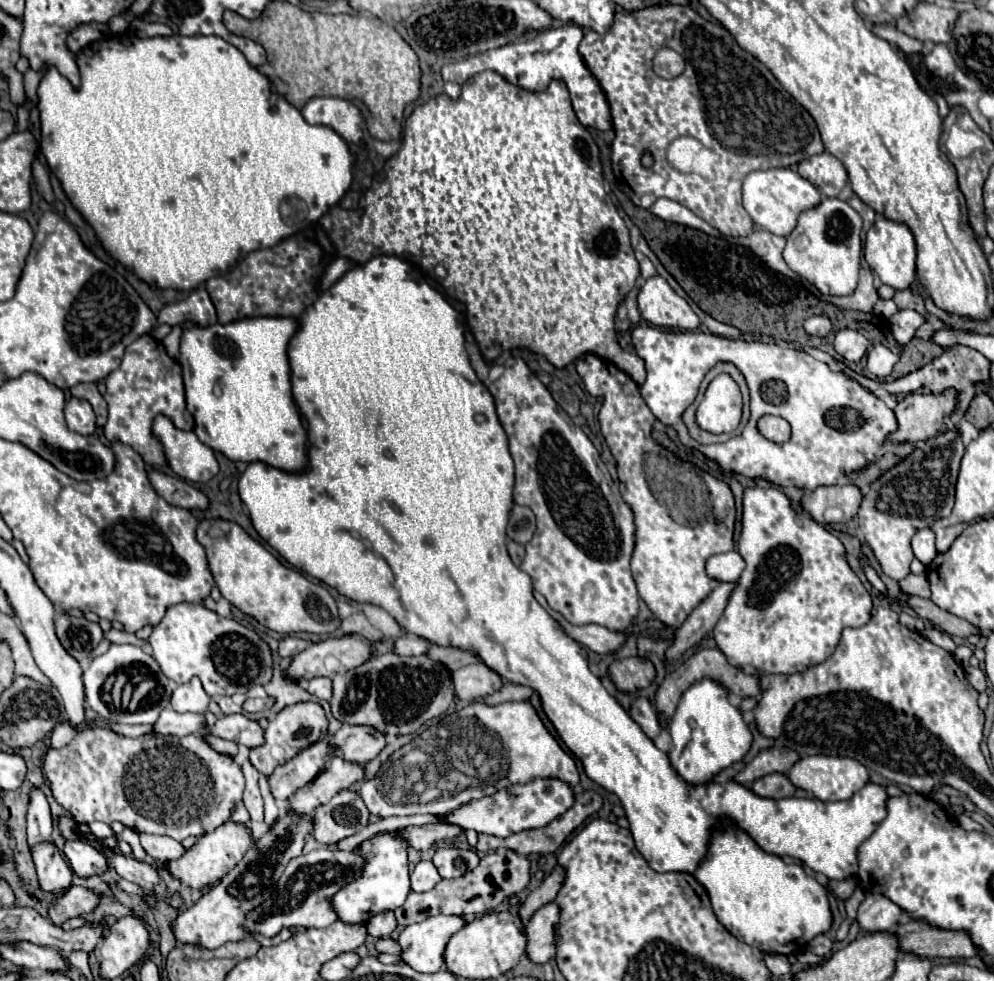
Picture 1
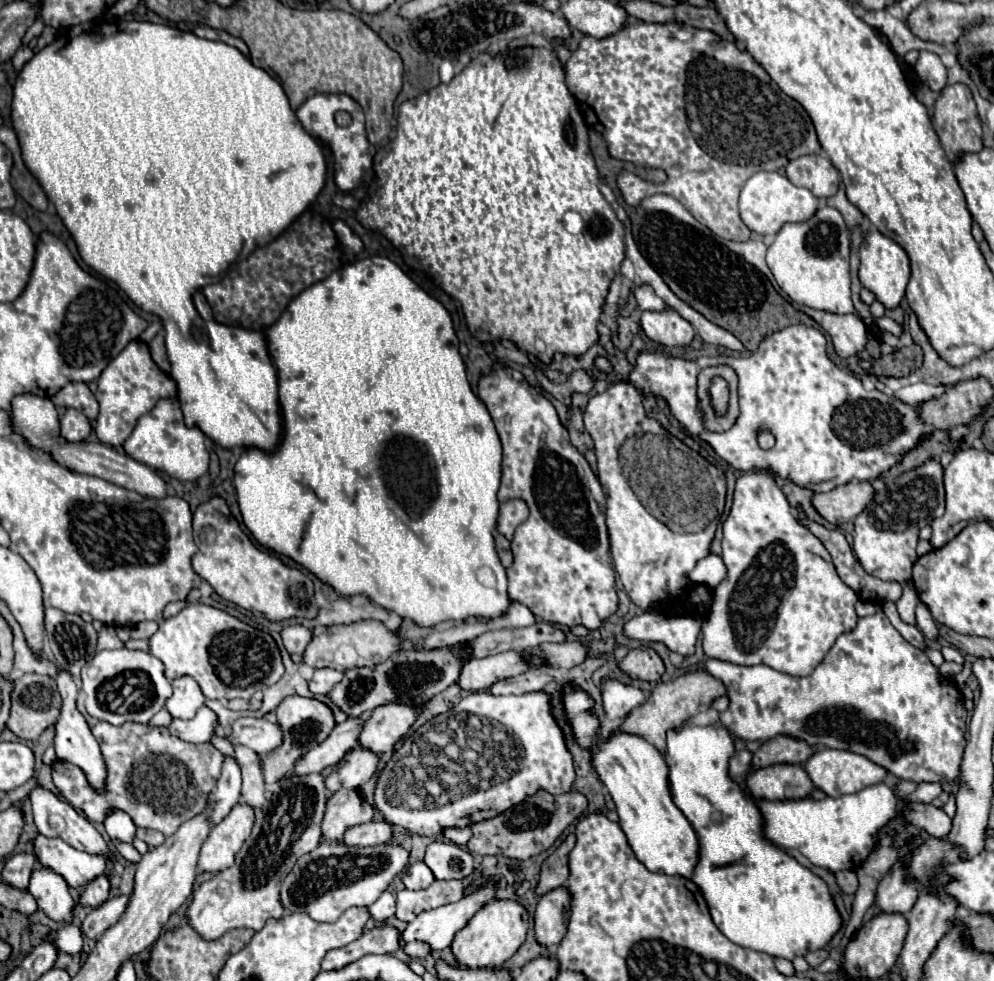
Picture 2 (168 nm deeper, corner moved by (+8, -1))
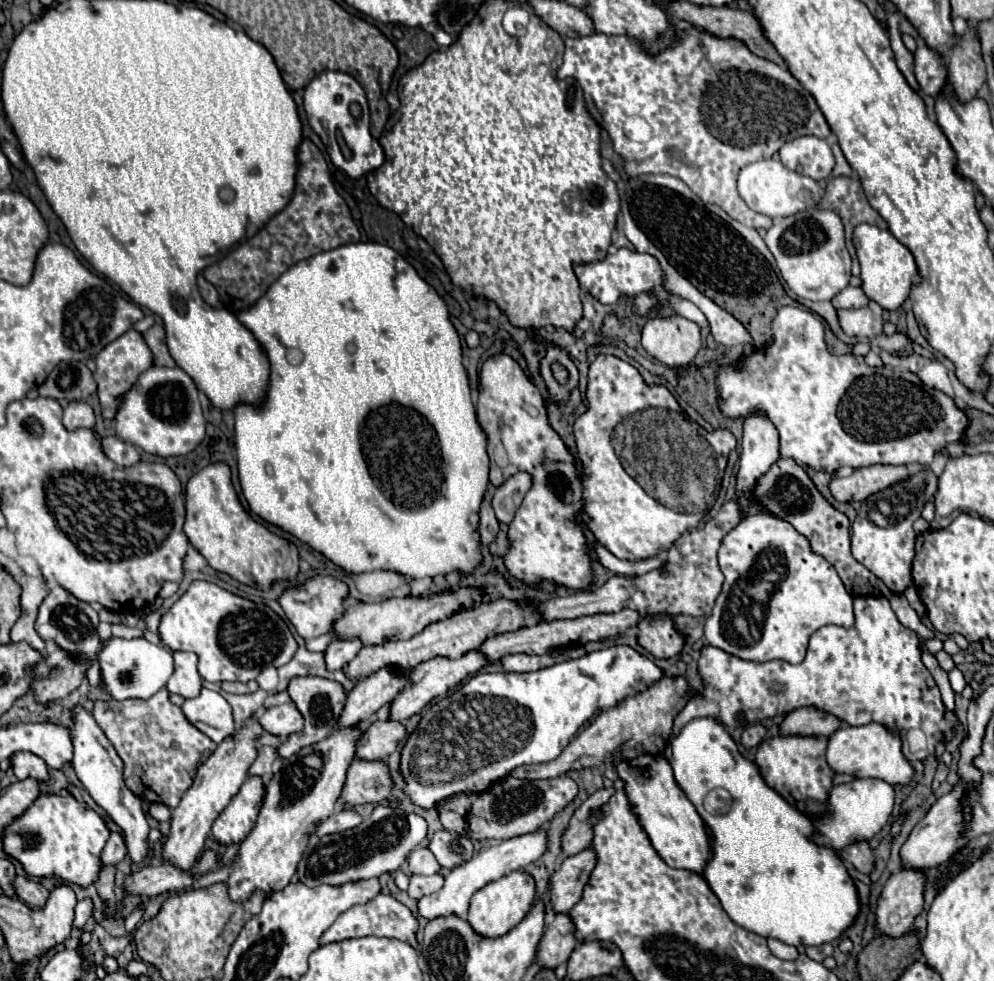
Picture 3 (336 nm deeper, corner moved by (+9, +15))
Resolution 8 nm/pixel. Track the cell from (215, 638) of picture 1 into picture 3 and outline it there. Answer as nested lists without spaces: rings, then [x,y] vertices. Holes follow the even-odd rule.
[[[195,580],[189,590],[161,616],[159,636],[171,652],[185,650],[199,656],[199,674],[207,682],[249,682],[267,666],[287,664],[297,642],[287,624],[265,604],[235,596],[217,584]]]

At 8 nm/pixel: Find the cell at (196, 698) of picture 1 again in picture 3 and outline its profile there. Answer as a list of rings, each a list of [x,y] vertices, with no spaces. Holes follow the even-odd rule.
[[[173,652],[175,674],[167,682],[167,690],[183,698],[195,698],[201,690],[201,676],[197,672],[197,656],[191,652]]]

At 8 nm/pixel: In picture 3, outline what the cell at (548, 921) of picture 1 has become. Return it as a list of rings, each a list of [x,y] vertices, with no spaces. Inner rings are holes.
[[[591,848],[563,860],[561,868],[553,872],[549,880],[549,908],[555,914],[567,914],[581,898],[583,886],[595,866],[595,854]]]

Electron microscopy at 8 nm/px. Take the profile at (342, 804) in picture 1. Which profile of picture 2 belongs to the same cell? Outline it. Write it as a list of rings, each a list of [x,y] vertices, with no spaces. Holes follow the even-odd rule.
[[[340,788],[328,798],[328,808],[322,820],[322,832],[330,840],[342,840],[348,828],[370,822],[372,818],[374,808],[368,802],[364,802],[358,790]]]

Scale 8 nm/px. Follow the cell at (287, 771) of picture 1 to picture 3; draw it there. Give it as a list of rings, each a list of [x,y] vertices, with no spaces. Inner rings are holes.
[[[383,668],[383,670],[375,672],[375,674],[359,680],[359,682],[355,684],[355,688],[353,688],[353,690],[349,692],[349,696],[347,696],[347,702],[345,702],[345,708],[343,708],[341,716],[339,716],[337,726],[339,726],[339,728],[351,728],[351,724],[361,724],[361,722],[365,722],[365,720],[371,718],[381,706],[389,704],[403,686],[405,686],[405,676],[403,676],[399,670],[395,670],[395,668]]]

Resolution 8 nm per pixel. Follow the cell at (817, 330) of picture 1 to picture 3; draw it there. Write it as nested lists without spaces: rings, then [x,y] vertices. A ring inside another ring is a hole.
[[[785,306],[777,312],[775,320],[773,320],[773,342],[757,352],[751,352],[747,356],[741,356],[735,364],[725,364],[719,366],[715,372],[715,384],[717,384],[717,392],[721,398],[719,410],[725,418],[731,420],[745,420],[747,416],[753,414],[763,414],[771,420],[771,424],[777,428],[779,438],[781,438],[781,456],[783,458],[793,458],[797,464],[805,464],[813,470],[825,470],[825,472],[835,472],[837,468],[843,466],[851,466],[851,468],[861,468],[861,466],[871,466],[871,464],[893,464],[893,466],[901,466],[901,464],[911,464],[911,462],[919,462],[919,464],[929,464],[935,456],[937,450],[945,448],[947,444],[959,444],[963,430],[967,426],[967,418],[965,414],[953,404],[953,398],[949,398],[947,394],[943,394],[941,390],[933,390],[933,388],[925,388],[915,374],[911,374],[905,368],[871,368],[865,364],[863,356],[833,356],[827,350],[825,343],[825,326],[821,318],[815,313],[807,310],[802,306]]]

